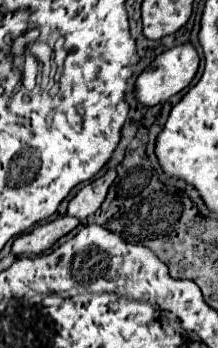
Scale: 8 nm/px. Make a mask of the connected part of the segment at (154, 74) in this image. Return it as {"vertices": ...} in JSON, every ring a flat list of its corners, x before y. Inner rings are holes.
{"vertices":[[191,44,175,46,159,54,137,78,135,98,151,108,181,92,199,68,199,54]]}

